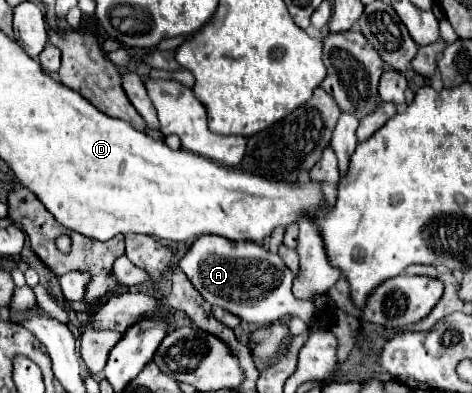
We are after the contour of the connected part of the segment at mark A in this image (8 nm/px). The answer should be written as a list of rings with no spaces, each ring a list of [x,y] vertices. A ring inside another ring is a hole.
[[[198,236],[188,252],[178,262],[182,272],[190,278],[194,288],[212,304],[234,312],[250,324],[266,326],[266,320],[274,320],[284,314],[302,318],[308,326],[314,324],[314,302],[300,302],[292,294],[294,274],[282,262],[278,254],[266,250],[266,246],[250,240],[226,240],[224,236]]]

